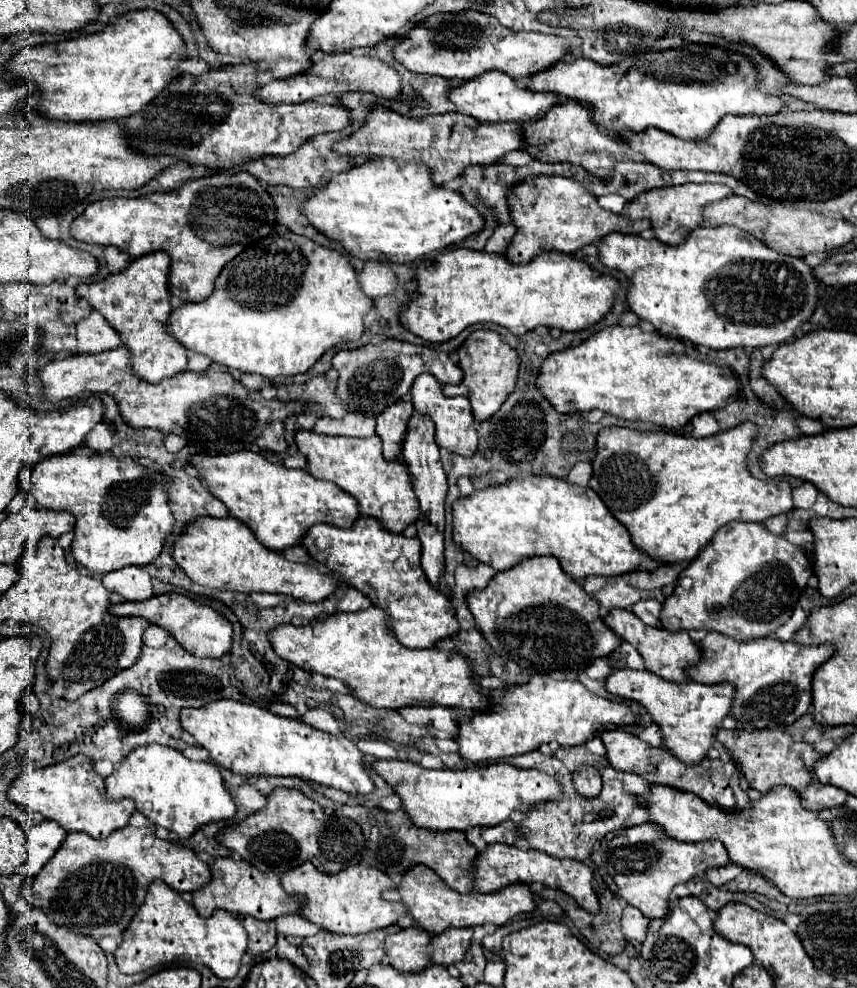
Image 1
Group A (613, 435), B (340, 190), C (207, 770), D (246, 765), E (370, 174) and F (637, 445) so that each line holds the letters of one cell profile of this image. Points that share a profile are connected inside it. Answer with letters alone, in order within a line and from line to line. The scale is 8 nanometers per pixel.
A F
B E
C
D

